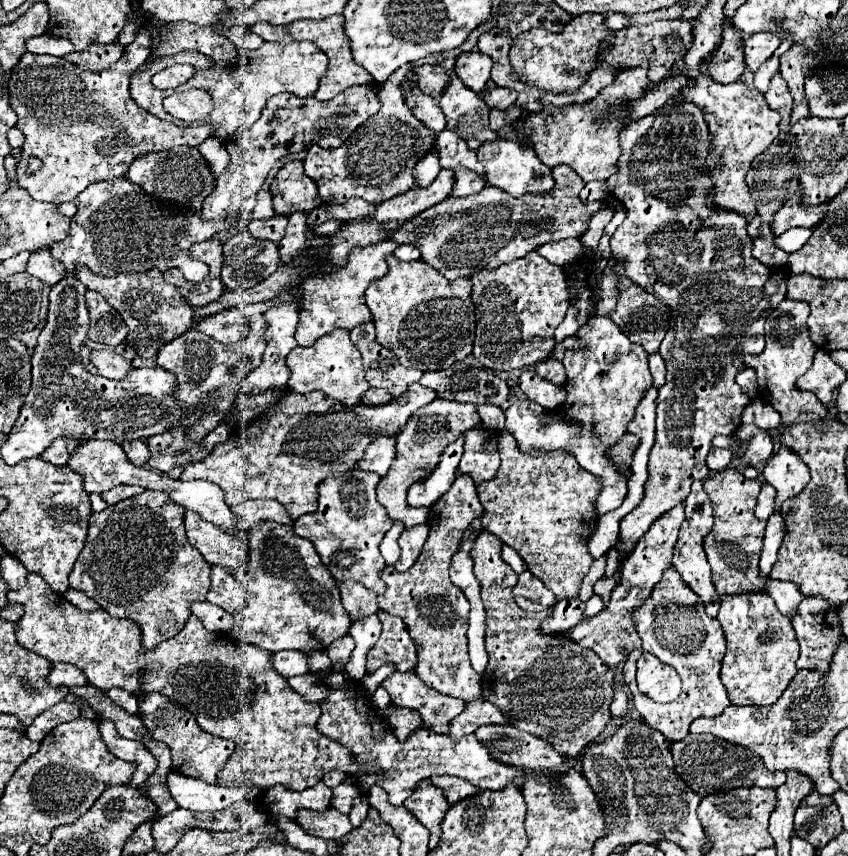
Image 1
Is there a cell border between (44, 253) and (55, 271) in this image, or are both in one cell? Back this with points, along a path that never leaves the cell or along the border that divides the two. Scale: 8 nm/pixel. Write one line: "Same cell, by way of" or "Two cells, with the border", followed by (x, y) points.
Same cell, by way of (52, 272)

